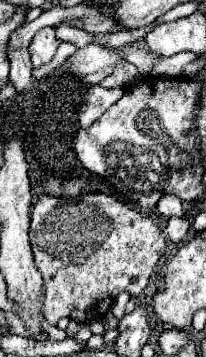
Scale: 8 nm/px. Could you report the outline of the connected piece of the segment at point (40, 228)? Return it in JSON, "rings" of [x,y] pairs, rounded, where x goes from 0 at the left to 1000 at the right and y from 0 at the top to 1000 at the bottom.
{"rings":[[[427,541],[359,557],[204,546],[155,585],[146,681],[175,754],[214,782],[223,826],[204,871],[233,905],[272,910],[301,888],[379,905],[495,894],[592,815],[670,832],[709,810],[718,782],[806,697],[806,658],[728,608],[699,608],[660,585],[631,585],[515,541]]]}

